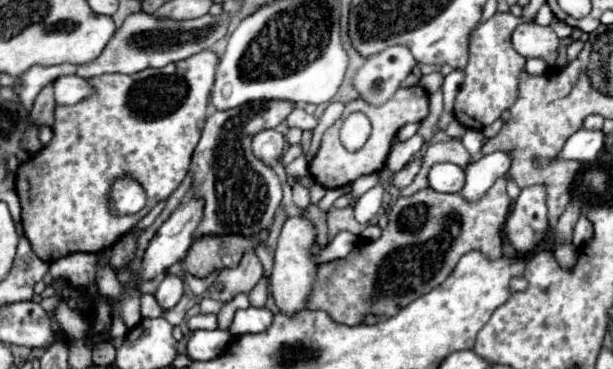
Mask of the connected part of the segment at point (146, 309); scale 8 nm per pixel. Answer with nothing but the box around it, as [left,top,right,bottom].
[142,294,164,318]

